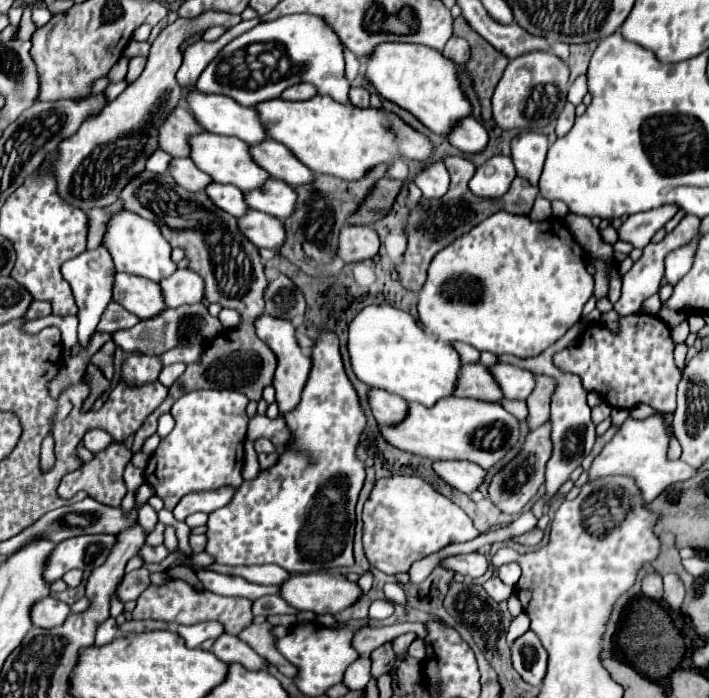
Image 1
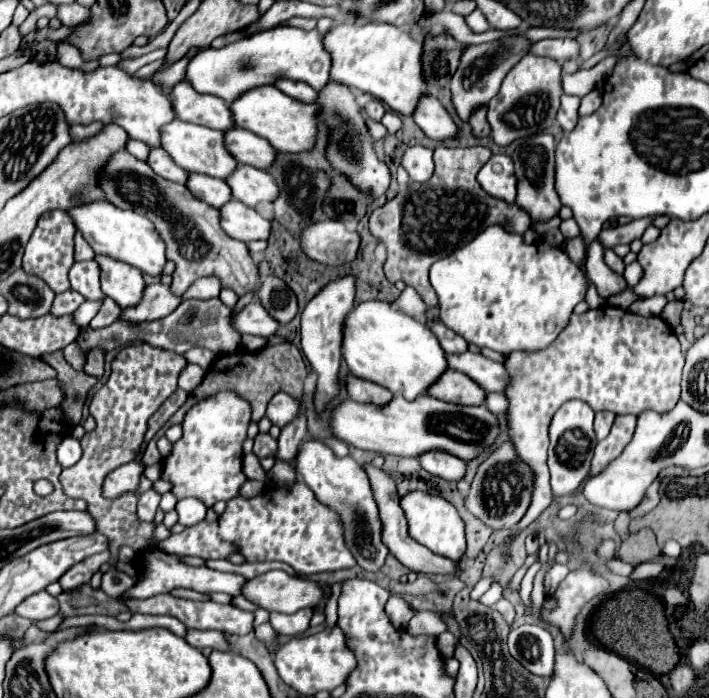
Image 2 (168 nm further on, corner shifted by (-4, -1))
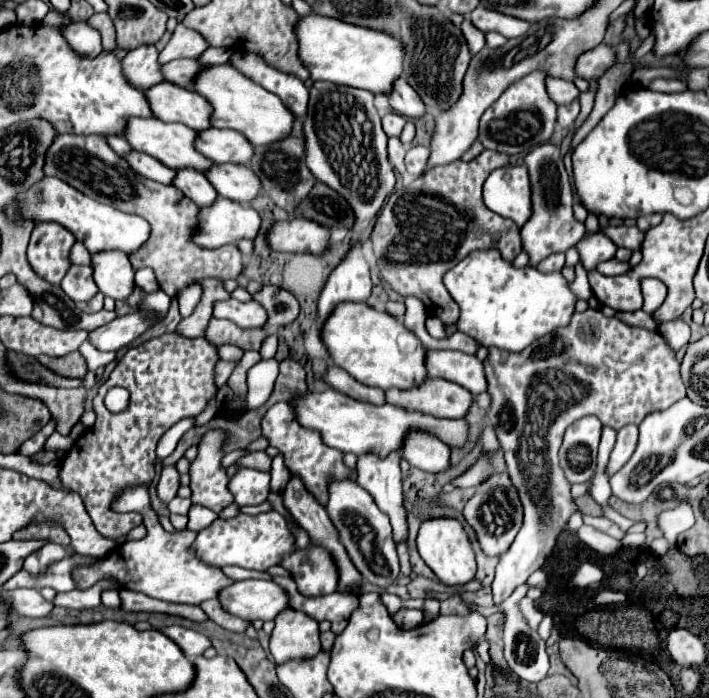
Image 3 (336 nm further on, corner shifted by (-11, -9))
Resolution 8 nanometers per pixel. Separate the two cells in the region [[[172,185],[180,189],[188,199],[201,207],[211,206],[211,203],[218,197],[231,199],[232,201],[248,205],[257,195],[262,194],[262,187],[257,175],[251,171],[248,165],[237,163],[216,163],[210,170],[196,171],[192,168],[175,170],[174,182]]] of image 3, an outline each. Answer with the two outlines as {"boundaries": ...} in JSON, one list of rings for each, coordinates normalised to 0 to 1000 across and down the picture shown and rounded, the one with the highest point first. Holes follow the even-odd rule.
{"boundaries":[[[[305,234],[285,248],[303,269],[307,282],[350,294],[370,278],[368,261],[350,236]]],[[[271,241],[247,244],[245,261],[243,265],[254,271],[265,285],[283,297],[298,295],[298,291],[307,284],[303,269],[283,246]]]]}

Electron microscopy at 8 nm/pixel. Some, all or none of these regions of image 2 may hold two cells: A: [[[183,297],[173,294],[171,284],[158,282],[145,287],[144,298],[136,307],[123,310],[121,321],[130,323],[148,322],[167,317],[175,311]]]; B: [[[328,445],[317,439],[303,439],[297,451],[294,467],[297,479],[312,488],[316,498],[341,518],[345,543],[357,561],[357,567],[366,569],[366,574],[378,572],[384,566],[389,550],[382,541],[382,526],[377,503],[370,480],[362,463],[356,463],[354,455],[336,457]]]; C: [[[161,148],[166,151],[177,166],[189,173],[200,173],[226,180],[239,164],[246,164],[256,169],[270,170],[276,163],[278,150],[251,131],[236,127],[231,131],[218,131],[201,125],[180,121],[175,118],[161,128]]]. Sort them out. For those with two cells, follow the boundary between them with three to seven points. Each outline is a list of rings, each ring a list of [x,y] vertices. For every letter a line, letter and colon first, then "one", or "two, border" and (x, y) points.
A: one
B: one
C: two, border (225, 132), (224, 142), (227, 150), (239, 163)

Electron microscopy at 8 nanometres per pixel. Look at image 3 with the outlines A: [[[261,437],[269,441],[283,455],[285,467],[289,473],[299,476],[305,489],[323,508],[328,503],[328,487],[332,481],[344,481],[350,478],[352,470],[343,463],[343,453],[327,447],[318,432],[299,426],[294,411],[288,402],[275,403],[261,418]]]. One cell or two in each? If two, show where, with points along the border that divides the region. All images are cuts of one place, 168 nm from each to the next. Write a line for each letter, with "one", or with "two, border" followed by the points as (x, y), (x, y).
A: one

